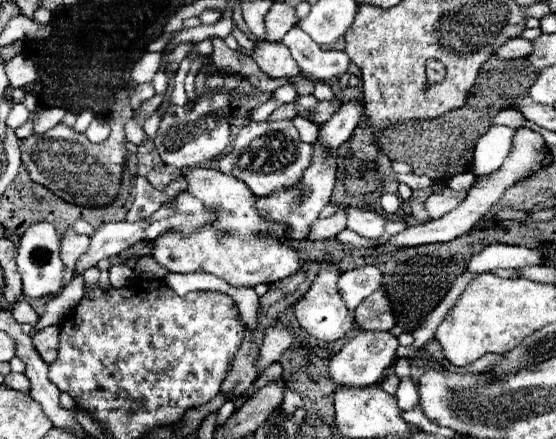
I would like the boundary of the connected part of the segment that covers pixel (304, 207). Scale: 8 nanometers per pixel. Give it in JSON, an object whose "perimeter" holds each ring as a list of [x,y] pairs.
{"perimeter":[[[314,144],[314,148],[316,148],[316,160],[312,160],[312,168],[304,172],[304,184],[300,184],[300,188],[290,188],[290,192],[276,192],[276,196],[258,200],[258,208],[260,212],[264,212],[264,216],[290,224],[294,240],[308,238],[310,228],[318,220],[320,210],[330,202],[330,194],[336,182],[336,160],[324,160],[324,152],[320,152],[320,146]]]}

